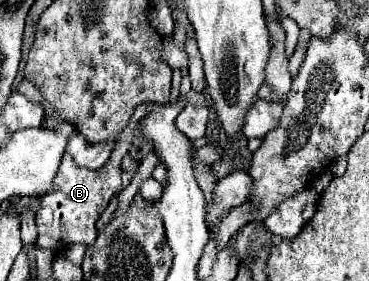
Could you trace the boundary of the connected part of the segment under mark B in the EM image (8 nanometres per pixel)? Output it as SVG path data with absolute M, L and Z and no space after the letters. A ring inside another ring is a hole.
M143 103L135 109L129 124L123 130L122 137L118 139L120 145L116 145L116 149L112 151L110 165L106 167L104 173L94 173L94 171L88 171L84 167L76 167L72 163L72 159L68 159L68 155L62 157L62 163L60 163L58 173L56 173L56 179L52 183L52 191L46 193L40 199L40 207L36 211L36 227L38 227L36 245L38 247L60 251L62 247L72 245L72 243L92 245L96 241L96 221L98 221L100 213L106 209L108 201L120 191L120 171L122 171L120 169L120 161L122 161L124 153L132 145L130 140L132 140L136 130L139 128L141 118L155 106L158 105Z

